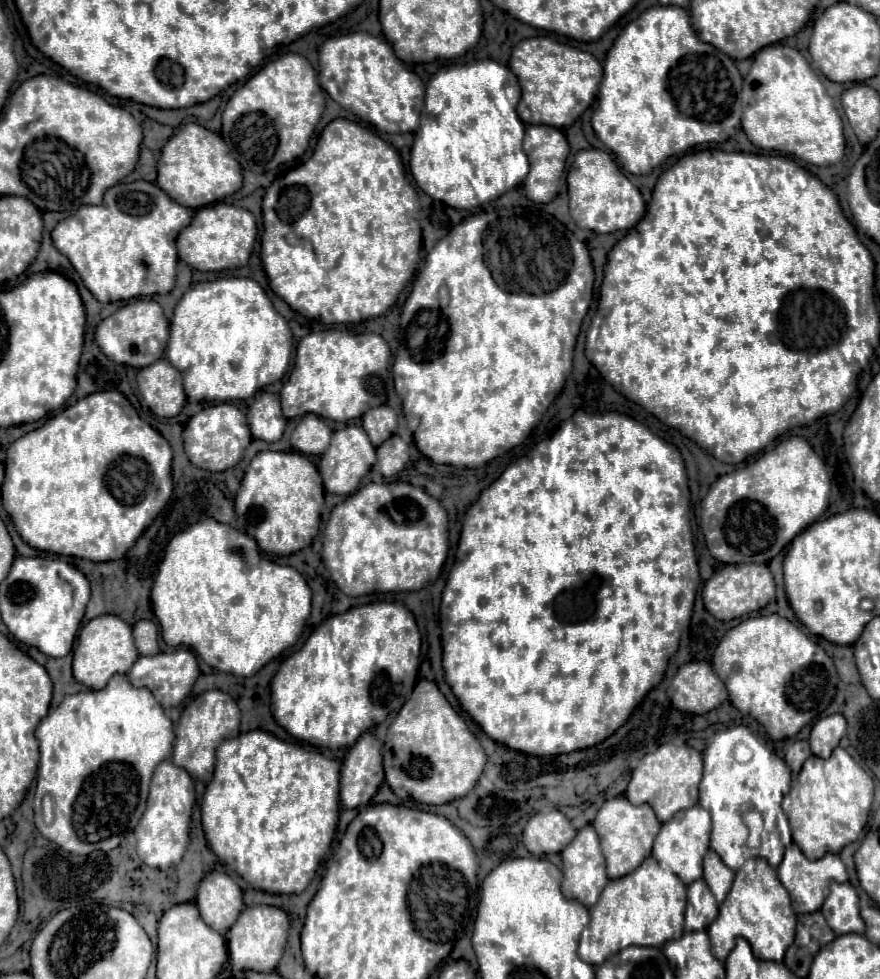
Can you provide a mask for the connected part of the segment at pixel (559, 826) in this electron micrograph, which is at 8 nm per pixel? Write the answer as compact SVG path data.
M560 810L534 814L522 832L522 842L534 856L562 852L572 842L576 830Z

